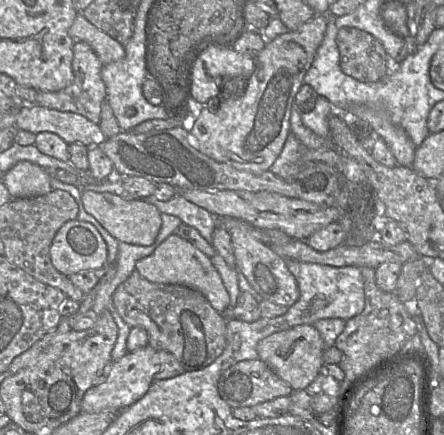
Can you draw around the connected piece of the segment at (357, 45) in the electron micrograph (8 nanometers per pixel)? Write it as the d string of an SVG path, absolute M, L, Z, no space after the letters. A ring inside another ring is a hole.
M353 27L338 30L336 44L342 71L354 79L377 82L391 71L391 59L373 35Z

